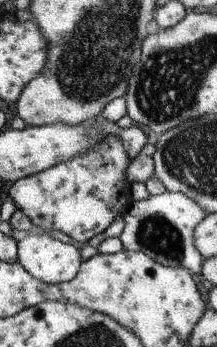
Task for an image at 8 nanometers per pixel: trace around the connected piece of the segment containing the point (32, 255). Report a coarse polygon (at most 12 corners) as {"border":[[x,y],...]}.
{"border":[[32,231],[16,261],[47,284],[70,281],[80,247]]}

